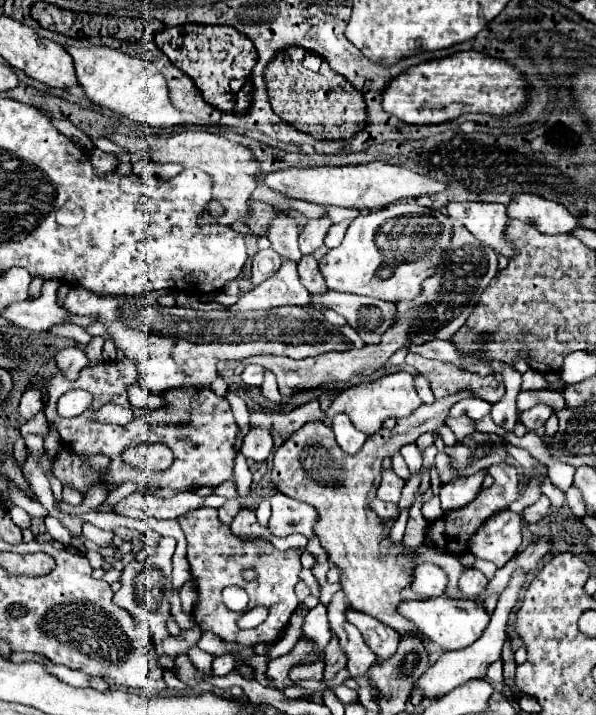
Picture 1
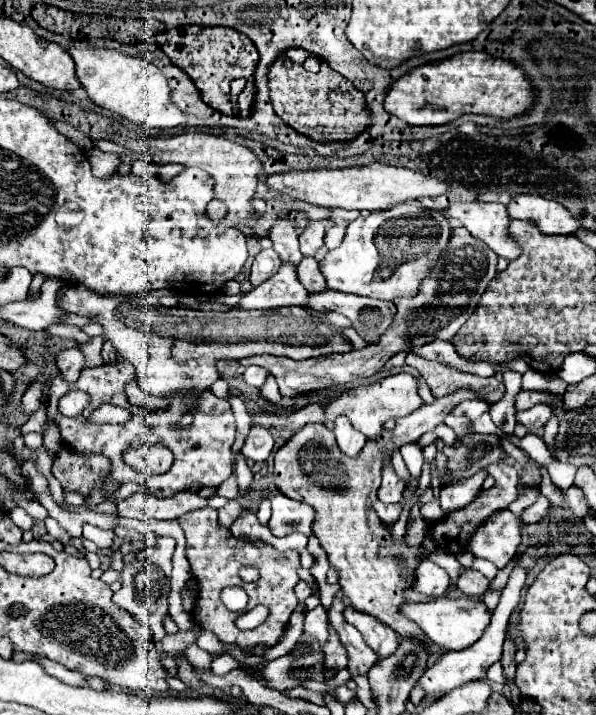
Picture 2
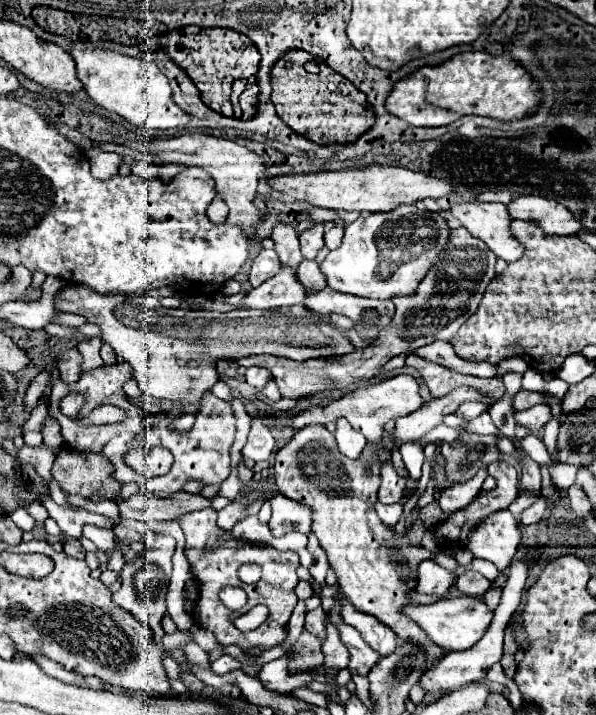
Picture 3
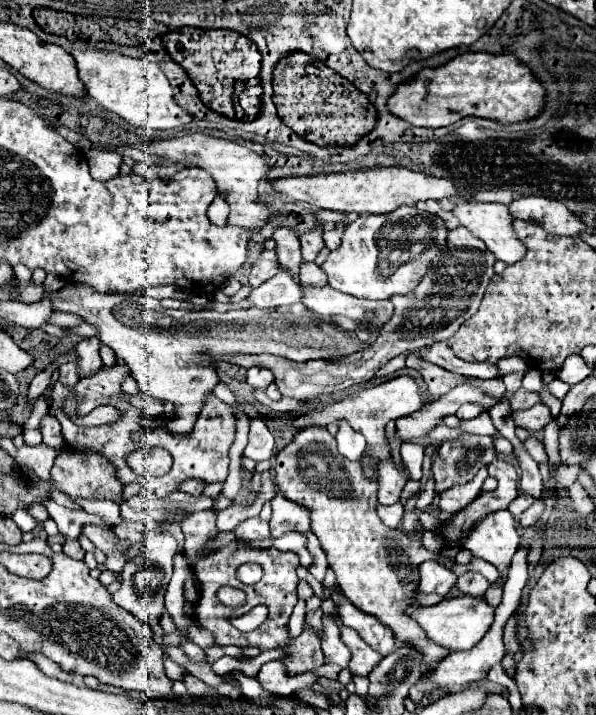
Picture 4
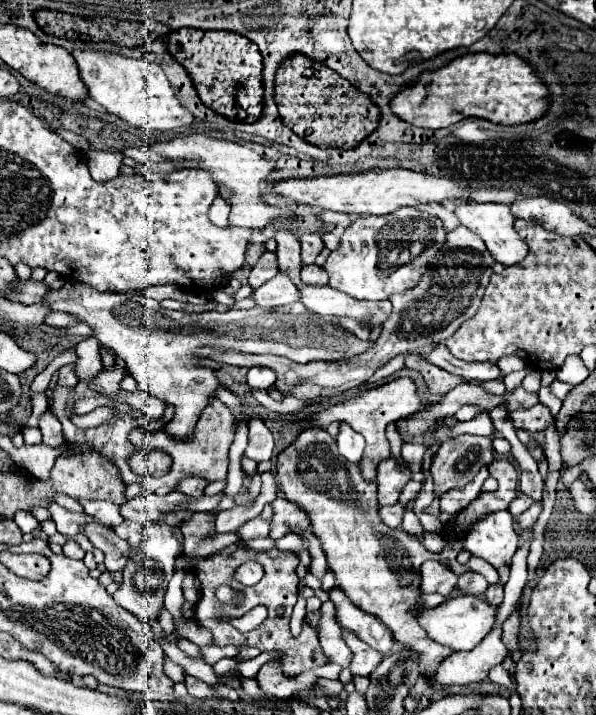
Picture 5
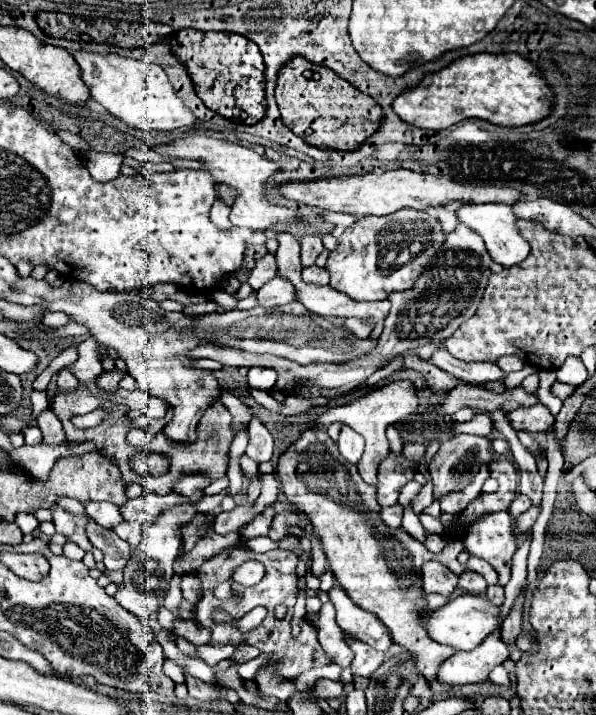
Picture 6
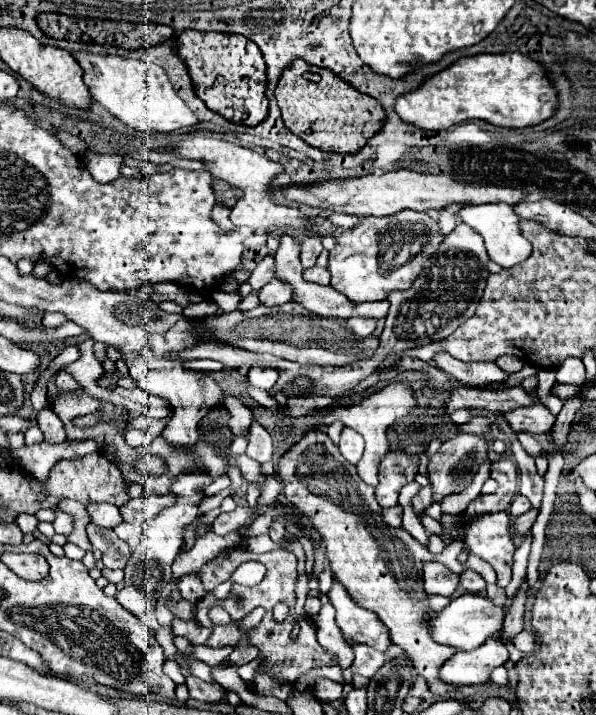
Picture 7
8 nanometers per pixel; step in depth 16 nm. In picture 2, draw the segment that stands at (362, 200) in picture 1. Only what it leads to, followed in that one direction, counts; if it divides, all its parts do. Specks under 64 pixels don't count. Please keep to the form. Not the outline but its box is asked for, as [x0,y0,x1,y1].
[264,162,450,212]

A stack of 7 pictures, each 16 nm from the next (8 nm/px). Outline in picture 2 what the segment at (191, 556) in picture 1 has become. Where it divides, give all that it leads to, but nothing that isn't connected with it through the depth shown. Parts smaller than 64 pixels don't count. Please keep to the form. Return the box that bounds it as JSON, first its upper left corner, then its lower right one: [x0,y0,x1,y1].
[178,508,300,648]

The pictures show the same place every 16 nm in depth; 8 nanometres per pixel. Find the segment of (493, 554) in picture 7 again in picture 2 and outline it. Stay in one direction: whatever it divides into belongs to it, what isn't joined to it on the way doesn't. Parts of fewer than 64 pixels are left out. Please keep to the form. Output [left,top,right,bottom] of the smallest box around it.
[466,510,522,570]

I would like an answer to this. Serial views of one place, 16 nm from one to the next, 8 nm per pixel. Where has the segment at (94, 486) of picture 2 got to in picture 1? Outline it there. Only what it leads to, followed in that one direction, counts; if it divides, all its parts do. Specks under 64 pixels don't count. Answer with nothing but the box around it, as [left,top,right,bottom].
[54,448,116,494]

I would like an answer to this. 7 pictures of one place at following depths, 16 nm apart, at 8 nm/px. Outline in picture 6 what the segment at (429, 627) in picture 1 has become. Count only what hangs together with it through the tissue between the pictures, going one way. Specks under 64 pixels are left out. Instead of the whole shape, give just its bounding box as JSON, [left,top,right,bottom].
[424,594,500,650]

